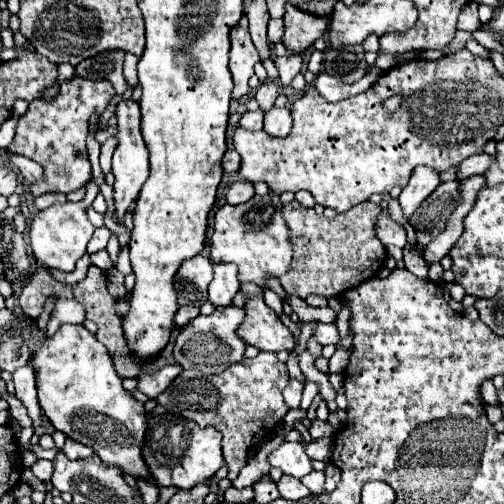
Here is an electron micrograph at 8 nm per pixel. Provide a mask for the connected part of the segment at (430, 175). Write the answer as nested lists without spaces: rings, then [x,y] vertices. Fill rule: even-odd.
[[[422,165],[416,167],[416,171],[412,171],[408,185],[402,189],[402,193],[398,197],[398,201],[404,209],[406,221],[438,185],[440,185],[440,173],[438,171],[432,171],[430,167],[422,167]]]

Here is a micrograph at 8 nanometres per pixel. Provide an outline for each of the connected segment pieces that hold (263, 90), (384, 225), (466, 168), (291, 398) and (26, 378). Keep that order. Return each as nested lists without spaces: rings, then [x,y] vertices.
[[[262,83],[262,85],[256,89],[254,99],[258,101],[260,109],[262,109],[264,113],[268,113],[268,111],[274,107],[274,101],[276,101],[278,93],[280,93],[278,85],[274,85],[274,83]]]
[[[380,213],[378,215],[378,221],[376,221],[376,231],[378,231],[378,237],[380,237],[380,241],[388,247],[388,245],[396,245],[396,247],[400,247],[400,249],[404,249],[404,245],[406,245],[406,231],[398,225],[398,223],[394,223],[392,219],[390,219],[390,215],[386,215],[386,213]]]
[[[480,153],[480,155],[472,155],[468,159],[464,159],[460,163],[460,171],[458,171],[458,179],[466,179],[470,175],[484,175],[484,171],[496,161],[496,155],[488,155],[488,153]]]
[[[290,379],[286,389],[284,389],[284,401],[288,403],[290,409],[300,407],[300,399],[302,399],[302,391],[304,391],[304,383],[298,379]]]
[[[30,365],[20,367],[14,375],[14,387],[16,387],[16,397],[26,405],[30,419],[34,421],[34,429],[40,425],[40,405],[36,401],[36,377],[34,377],[34,369]]]

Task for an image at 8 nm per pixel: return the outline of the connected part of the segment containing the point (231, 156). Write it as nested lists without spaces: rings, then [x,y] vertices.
[[[228,149],[224,153],[224,159],[222,159],[222,167],[226,175],[234,173],[238,167],[240,167],[240,155],[234,151],[234,149]]]

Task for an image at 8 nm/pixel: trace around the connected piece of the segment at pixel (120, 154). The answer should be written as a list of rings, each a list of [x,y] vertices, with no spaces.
[[[122,99],[116,105],[116,139],[118,145],[114,149],[114,157],[112,157],[112,173],[116,177],[114,181],[114,199],[116,199],[116,217],[122,223],[122,217],[126,211],[130,211],[130,207],[134,205],[140,187],[144,185],[144,181],[148,179],[148,149],[144,145],[141,133],[141,112],[138,101],[134,99]]]

